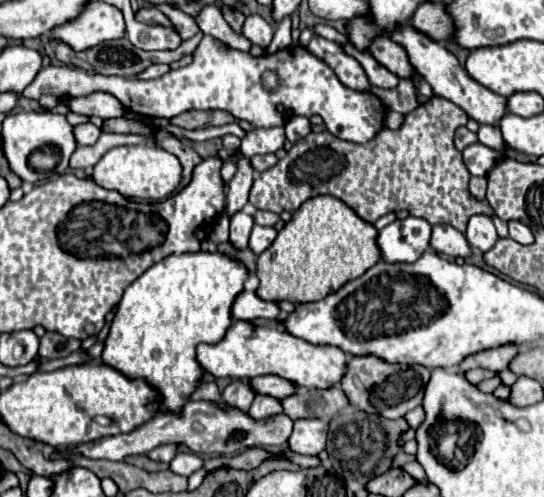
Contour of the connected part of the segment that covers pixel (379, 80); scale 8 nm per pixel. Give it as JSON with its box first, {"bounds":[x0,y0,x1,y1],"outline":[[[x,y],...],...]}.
{"bounds":[341,44,399,90],"outline":[[[341,44],[341,48],[363,66],[363,70],[367,72],[367,78],[373,86],[387,90],[387,88],[395,88],[399,84],[399,78],[393,72],[389,72],[385,66],[381,66],[369,52],[359,52],[351,44]]]}

